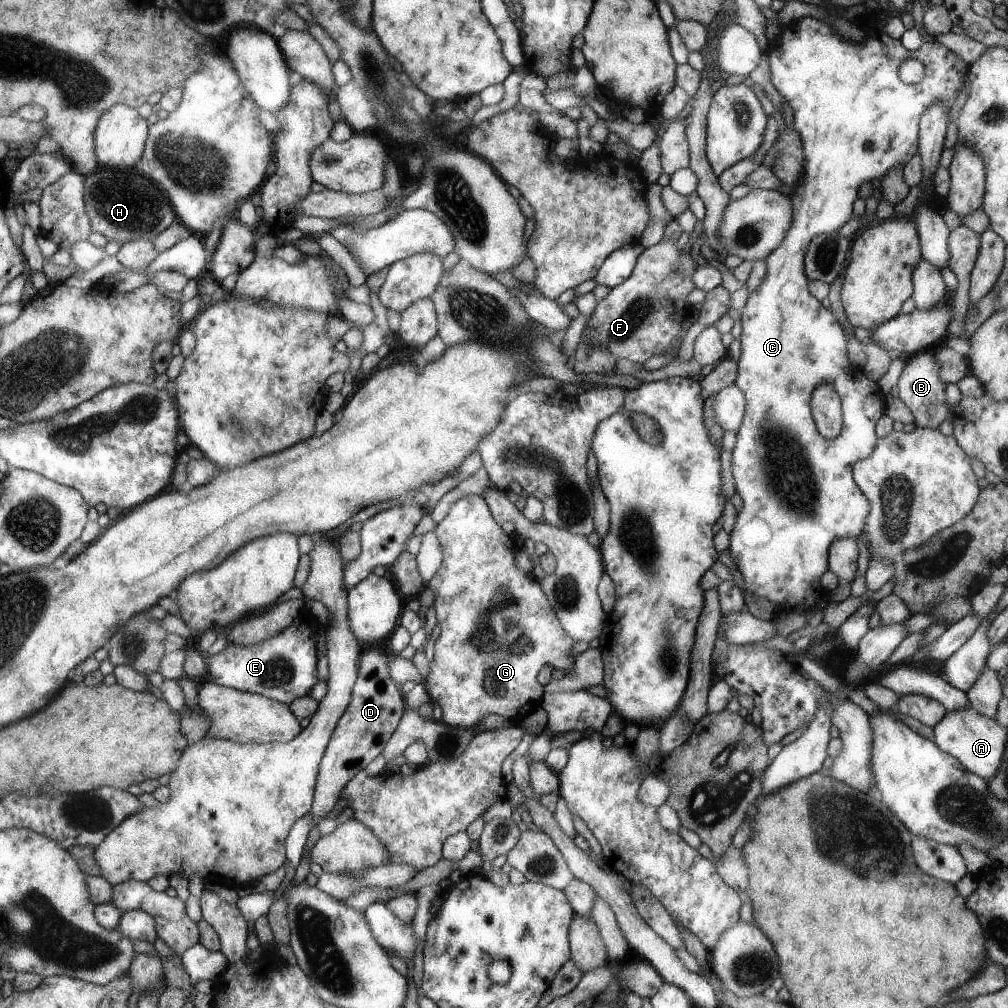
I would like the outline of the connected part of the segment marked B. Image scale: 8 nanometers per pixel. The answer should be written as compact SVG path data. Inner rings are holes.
M924 351L907 357L906 366L898 379L898 396L906 408L914 416L916 427L923 429L938 429L938 426L949 417L949 406L946 396L946 383L939 373L939 362L933 351Z

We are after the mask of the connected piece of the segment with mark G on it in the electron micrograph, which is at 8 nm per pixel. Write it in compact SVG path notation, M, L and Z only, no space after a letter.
M465 495L459 497L456 504L449 510L445 518L439 522L434 531L444 549L444 558L440 570L432 577L426 588L430 588L435 592L435 600L431 610L432 621L437 622L441 626L441 634L439 639L435 642L435 653L432 662L429 666L429 673L425 676L423 686L426 688L431 701L438 704L442 708L443 713L441 721L448 726L458 727L461 729L478 730L478 722L490 714L498 714L504 716L508 720L520 722L528 714L532 714L536 708L540 708L540 702L543 701L542 686L538 684L536 676L540 672L540 668L548 666L552 670L560 670L568 674L574 668L574 657L577 656L572 653L572 646L576 643L572 637L567 636L567 631L563 624L559 621L558 614L555 612L555 607L548 600L543 588L540 584L536 584L536 580L532 578L532 574L525 574L518 566L516 566L516 554L514 550L510 550L508 546L502 541L502 527L498 526L490 513L490 508L484 501L482 495Z

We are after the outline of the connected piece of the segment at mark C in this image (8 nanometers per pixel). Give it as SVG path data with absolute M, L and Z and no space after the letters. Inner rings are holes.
M810 16L799 18L790 29L782 30L781 34L771 42L768 48L768 64L770 67L770 80L775 86L775 89L781 94L784 101L792 107L794 111L794 129L800 135L803 151L805 152L804 176L799 181L797 188L794 189L796 194L791 198L793 204L793 222L789 226L788 232L784 240L775 248L766 258L767 276L764 282L757 290L748 295L744 308L740 311L742 314L743 333L741 336L741 356L737 362L737 377L735 385L739 389L743 389L746 394L747 408L746 418L743 419L742 426L737 430L737 441L732 453L732 472L735 480L735 492L741 496L743 500L742 510L737 515L736 522L732 532L729 534L730 556L736 563L737 569L740 570L744 578L743 591L760 598L770 600L776 606L778 614L787 615L790 612L796 614L808 615L821 604L821 599L824 596L824 591L821 588L820 577L828 568L828 553L829 546L837 538L842 537L858 537L864 530L866 517L869 515L871 504L864 493L858 488L854 482L852 467L855 462L868 458L875 449L877 443L876 433L874 428L876 422L882 418L885 411L885 396L877 382L870 380L863 369L856 368L848 358L847 336L843 331L842 325L838 319L832 314L830 309L825 308L821 301L812 294L809 288L809 277L805 268L805 256L811 240L822 233L831 233L842 228L848 220L854 215L852 214L852 204L858 198L858 190L864 182L878 182L884 180L891 168L902 167L912 157L917 154L919 145L919 122L920 117L925 113L925 110L941 101L948 109L954 106L956 98L960 91L965 88L966 75L969 64L964 62L962 58L948 49L944 44L934 42L924 42L915 51L907 50L900 39L893 39L884 30L883 25L864 24L866 31L865 39L861 43L853 43L850 40L844 39L832 25L832 21L820 20ZM905 60L919 60L925 68L925 75L920 82L916 84L905 83L899 75L900 65ZM829 383L835 390L839 390L841 395L841 411L843 412L843 427L841 433L834 440L826 440L818 431L811 413L811 398L812 393L817 386Z

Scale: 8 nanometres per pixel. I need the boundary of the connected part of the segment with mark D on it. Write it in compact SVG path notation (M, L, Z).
M382 645L367 647L359 656L358 676L352 689L350 704L340 717L338 726L331 736L330 746L327 747L319 766L315 802L311 808L314 816L328 816L331 813L341 798L346 783L364 770L384 750L402 718L406 707L404 694L390 676L389 658L390 654Z

